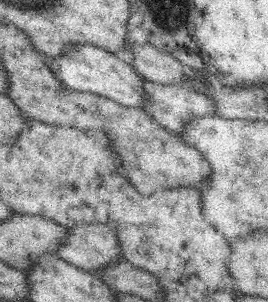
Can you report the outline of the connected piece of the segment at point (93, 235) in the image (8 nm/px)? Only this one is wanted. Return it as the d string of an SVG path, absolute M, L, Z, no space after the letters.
M74 224L68 226L69 234L63 238L57 256L70 264L76 265L85 271L96 273L105 268L109 262L124 260L124 250L121 248L120 236L110 224Z

